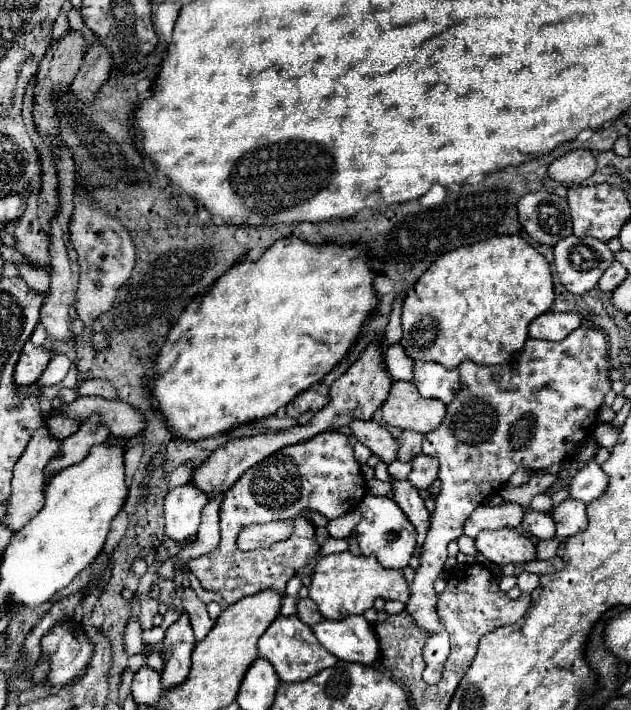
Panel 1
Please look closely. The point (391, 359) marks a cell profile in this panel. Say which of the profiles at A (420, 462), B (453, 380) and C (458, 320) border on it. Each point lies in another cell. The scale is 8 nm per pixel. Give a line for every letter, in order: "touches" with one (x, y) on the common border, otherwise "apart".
A: apart
B: touches (413, 371)
C: touches (406, 353)

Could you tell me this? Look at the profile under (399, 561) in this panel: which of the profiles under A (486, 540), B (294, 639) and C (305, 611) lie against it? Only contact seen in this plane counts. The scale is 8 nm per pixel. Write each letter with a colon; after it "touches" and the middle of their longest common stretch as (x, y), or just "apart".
A: apart
B: apart
C: apart

